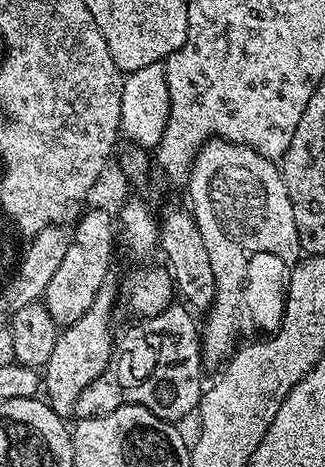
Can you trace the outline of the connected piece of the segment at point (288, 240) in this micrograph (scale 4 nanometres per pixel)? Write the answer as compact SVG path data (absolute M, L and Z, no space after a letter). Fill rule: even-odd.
M213 137L196 155L186 187L190 211L218 271L217 302L207 313L200 337L203 367L219 369L240 338L280 327L287 300L288 270L280 264L266 265L264 260L268 257L292 264L301 257L302 249L283 173L253 148Z

